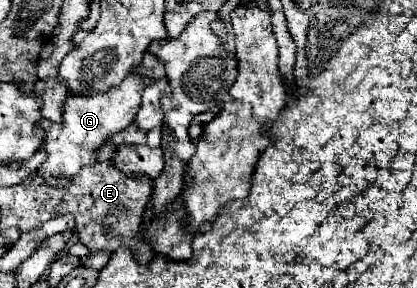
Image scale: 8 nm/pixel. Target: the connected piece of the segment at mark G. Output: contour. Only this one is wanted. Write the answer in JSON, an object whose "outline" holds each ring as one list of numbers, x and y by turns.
{"outline":[[131,72,119,86,111,86,111,90,103,94,67,94,67,100,63,104,63,122,47,122,45,118,41,120,45,128,45,150,47,150,47,160,39,168,39,174,51,184,59,186,63,178,73,178,79,174,81,166,95,164,95,152,105,144,107,136,127,128,139,110,141,94,143,94,143,78,139,74]]}

